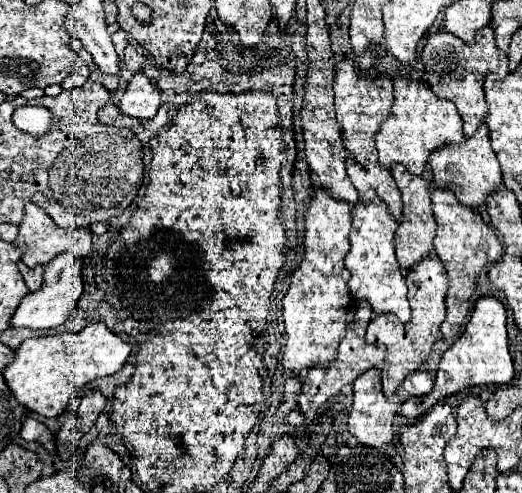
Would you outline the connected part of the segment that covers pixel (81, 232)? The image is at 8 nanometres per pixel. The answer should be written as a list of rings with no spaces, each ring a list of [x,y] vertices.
[[[27,204],[25,206],[25,216],[23,222],[19,224],[19,236],[17,236],[17,246],[25,244],[25,252],[23,252],[23,262],[27,266],[37,266],[37,264],[49,264],[55,256],[59,256],[61,252],[73,252],[77,258],[87,256],[93,250],[93,234],[89,228],[75,228],[75,230],[67,230],[57,226],[51,216],[39,208],[37,204]]]

